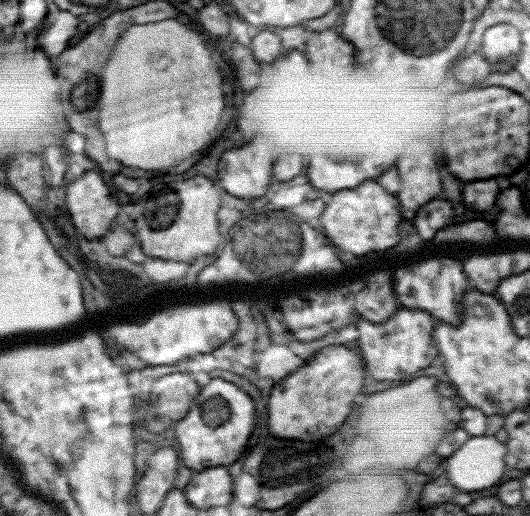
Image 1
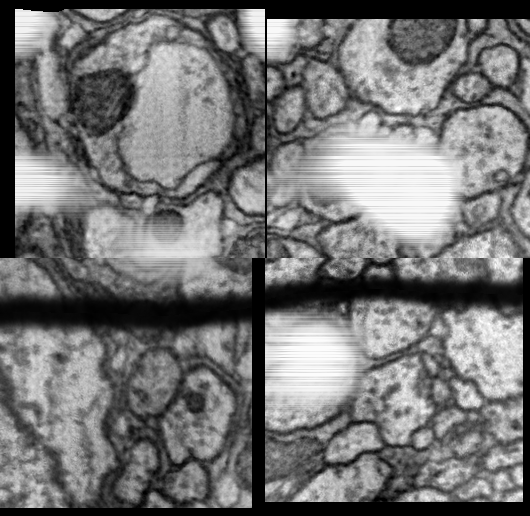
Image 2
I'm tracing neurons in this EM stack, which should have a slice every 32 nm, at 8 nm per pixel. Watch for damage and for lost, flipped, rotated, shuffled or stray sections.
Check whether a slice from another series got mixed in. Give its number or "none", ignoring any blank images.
none

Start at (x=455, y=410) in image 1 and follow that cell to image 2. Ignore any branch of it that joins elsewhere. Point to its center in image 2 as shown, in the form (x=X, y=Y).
(x=441, y=393)

